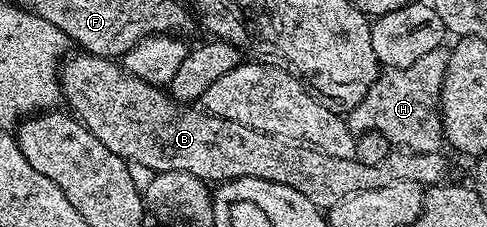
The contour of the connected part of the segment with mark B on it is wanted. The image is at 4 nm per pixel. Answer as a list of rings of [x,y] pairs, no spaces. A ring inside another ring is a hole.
[[[77,54],[73,59],[65,58],[60,67],[63,102],[72,106],[71,114],[107,149],[129,165],[145,167],[148,173],[181,171],[212,185],[246,177],[265,179],[298,189],[306,201],[321,209],[338,205],[338,201],[354,193],[378,189],[394,181],[439,185],[449,178],[448,163],[440,151],[418,153],[396,149],[378,165],[362,165],[354,157],[330,157],[316,147],[267,135],[221,115],[181,109],[161,88],[134,77],[115,58]]]

